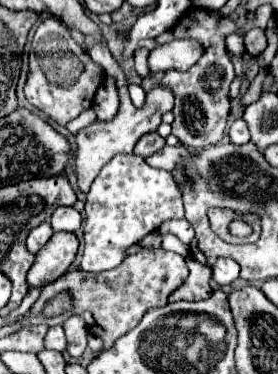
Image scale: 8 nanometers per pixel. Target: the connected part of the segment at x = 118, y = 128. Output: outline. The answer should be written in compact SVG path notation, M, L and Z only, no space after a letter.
M98 43L94 45L90 51L90 57L104 67L106 73L114 73L114 77L118 77L118 91L120 91L120 109L116 113L116 117L108 123L104 121L94 121L92 125L88 125L86 129L82 129L76 137L76 143L78 143L78 151L74 155L76 159L76 173L78 173L78 187L82 193L88 193L92 181L96 179L96 175L100 173L100 169L114 157L114 155L120 155L120 153L132 153L138 137L142 137L142 133L150 133L150 131L156 131L160 121L162 121L162 115L166 111L172 111L174 107L174 93L168 89L168 87L162 87L158 85L156 89L148 91L146 93L146 101L142 107L134 107L130 97L128 97L128 83L126 83L126 77L122 73L122 69L118 69L118 63L116 59L112 57L112 53L108 51L108 47L104 43Z

